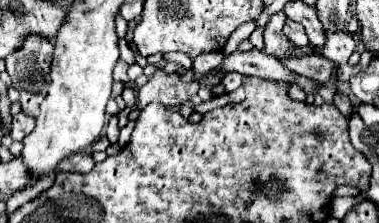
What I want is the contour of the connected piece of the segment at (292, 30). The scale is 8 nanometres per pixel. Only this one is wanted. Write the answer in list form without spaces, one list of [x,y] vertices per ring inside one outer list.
[[[287,20],[283,32],[285,32],[285,36],[287,36],[295,46],[307,46],[307,44],[309,44],[309,40],[307,40],[307,36],[305,36],[305,30],[303,30],[301,24],[297,24],[297,22]]]

